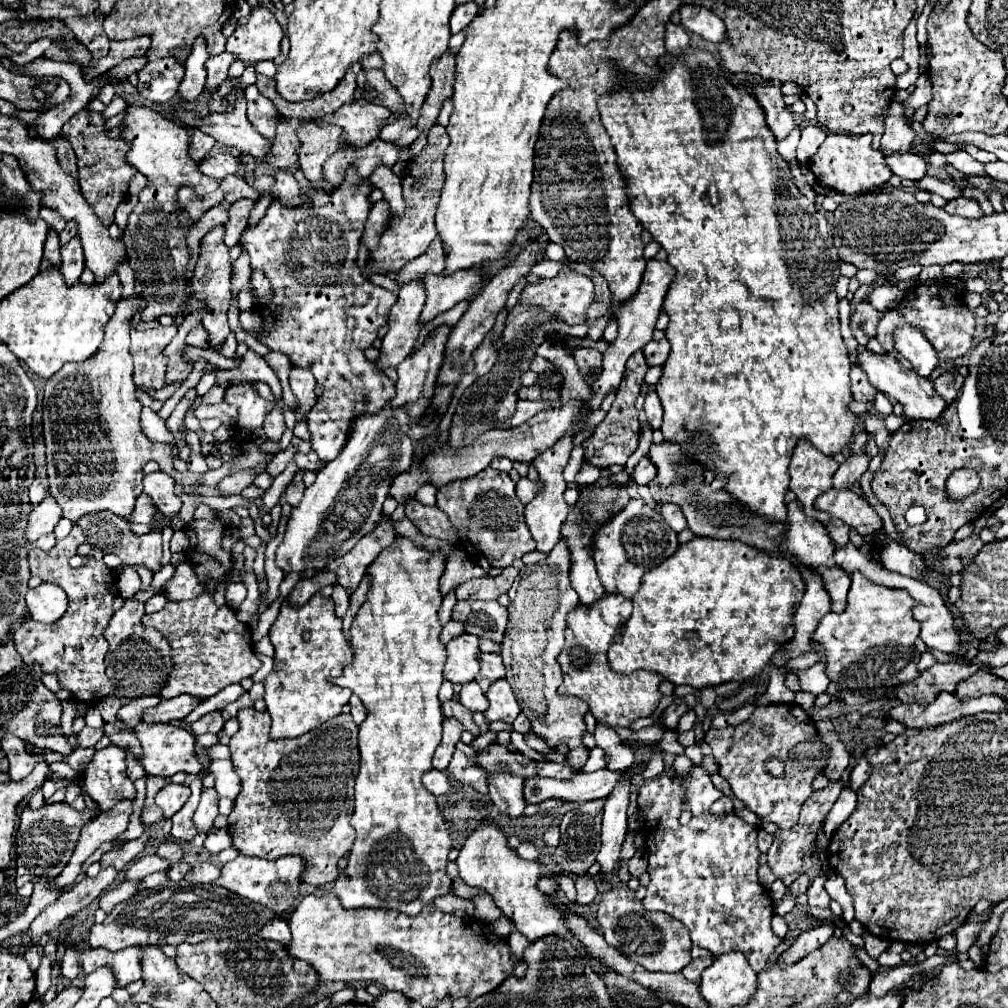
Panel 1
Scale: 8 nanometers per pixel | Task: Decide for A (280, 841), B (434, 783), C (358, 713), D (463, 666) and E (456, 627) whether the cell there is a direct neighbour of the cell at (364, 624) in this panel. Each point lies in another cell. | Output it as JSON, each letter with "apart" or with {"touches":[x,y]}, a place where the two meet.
{"A":{"touches":[354,791]},"B":{"touches":[425,785]},"C":{"touches":[363,706]},"D":{"touches":[445,661]},"E":{"touches":[439,637]}}

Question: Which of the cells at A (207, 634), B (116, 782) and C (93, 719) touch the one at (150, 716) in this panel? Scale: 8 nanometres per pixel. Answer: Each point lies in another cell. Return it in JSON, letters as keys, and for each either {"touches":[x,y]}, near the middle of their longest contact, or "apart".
{"A":{"touches":[182,694]},"B":"apart","C":"apart"}

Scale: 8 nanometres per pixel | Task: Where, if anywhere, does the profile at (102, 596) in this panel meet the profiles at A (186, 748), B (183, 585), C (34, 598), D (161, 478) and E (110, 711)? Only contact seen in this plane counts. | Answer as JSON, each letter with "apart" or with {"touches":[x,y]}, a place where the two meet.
{"A":"apart","B":"apart","C":{"touches":[66,606]},"D":"apart","E":{"touches":[104,698]}}

